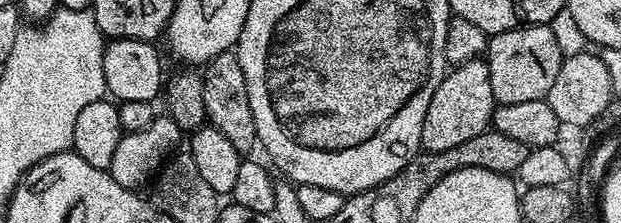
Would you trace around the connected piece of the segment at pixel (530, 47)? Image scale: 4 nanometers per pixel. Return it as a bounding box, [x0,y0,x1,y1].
[484,24,562,106]

